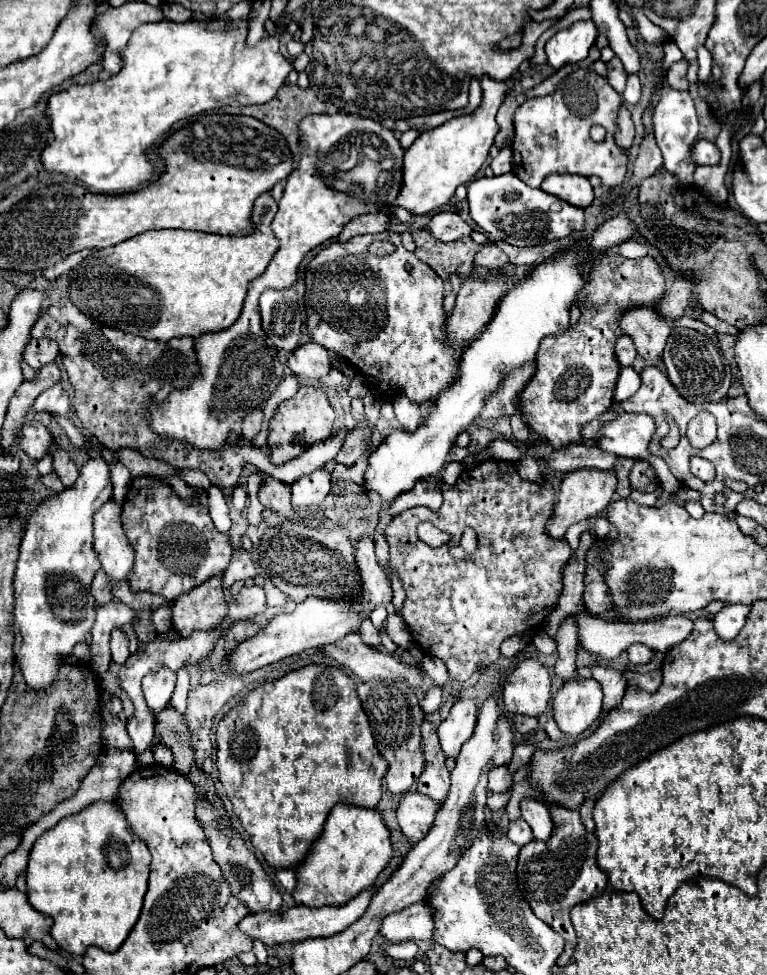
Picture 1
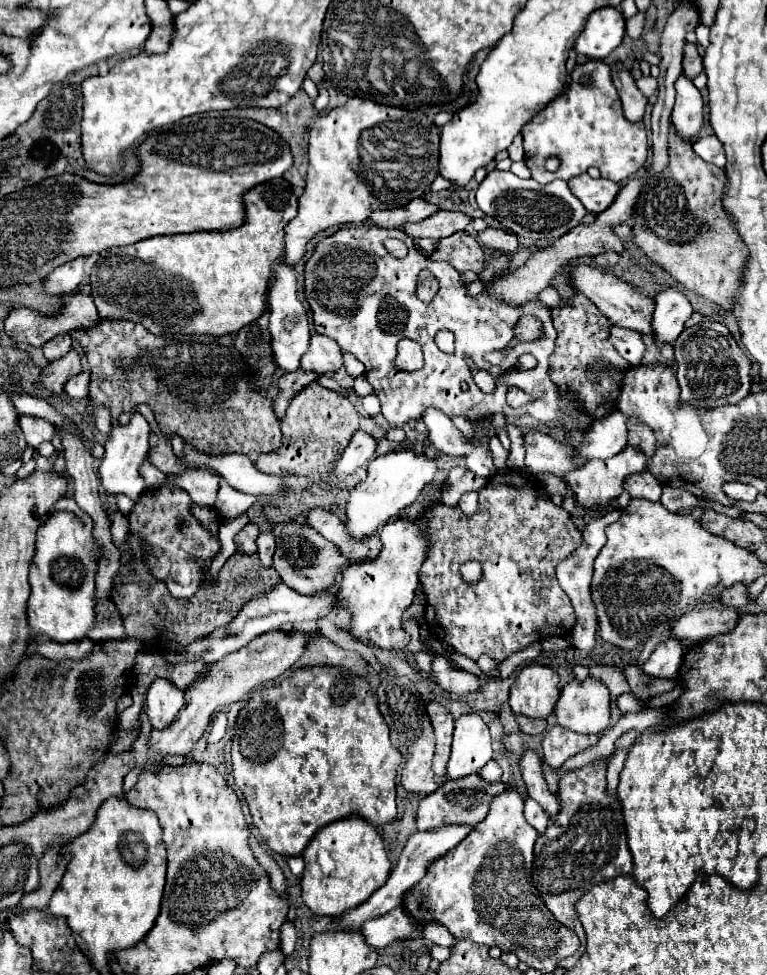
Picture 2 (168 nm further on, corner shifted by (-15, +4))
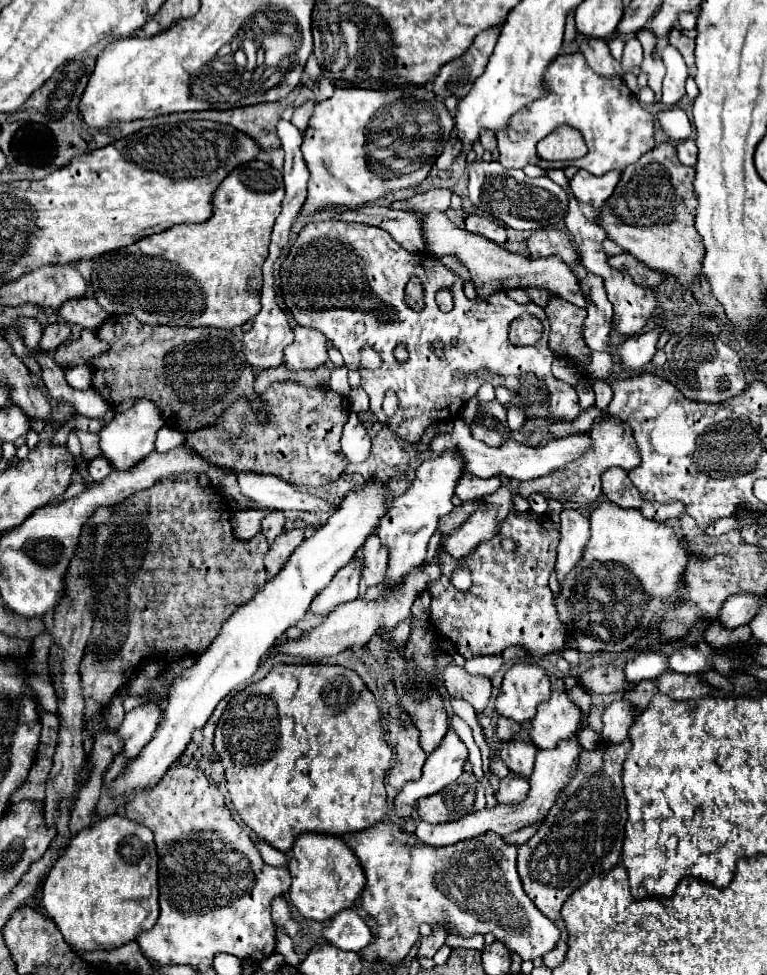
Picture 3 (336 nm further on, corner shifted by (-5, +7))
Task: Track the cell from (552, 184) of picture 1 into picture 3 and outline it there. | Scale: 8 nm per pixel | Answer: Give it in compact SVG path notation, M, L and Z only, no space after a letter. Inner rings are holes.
M579 169L571 177L569 183L571 183L571 189L573 189L577 201L589 203L593 207L601 207L603 201L613 193L619 177L621 177L621 171L613 171L613 173L605 173L601 177L595 177L589 171Z

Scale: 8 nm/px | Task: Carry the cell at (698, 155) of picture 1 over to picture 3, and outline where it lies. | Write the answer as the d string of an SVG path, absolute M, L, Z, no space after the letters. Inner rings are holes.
M685 139L685 141L677 143L675 149L677 149L677 157L679 157L679 161L683 165L689 165L689 167L695 165L695 161L697 161L697 145L695 145L695 141Z

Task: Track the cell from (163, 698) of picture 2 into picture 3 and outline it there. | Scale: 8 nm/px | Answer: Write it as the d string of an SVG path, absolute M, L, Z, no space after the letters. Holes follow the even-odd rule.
M149 703L125 713L117 735L123 739L123 755L127 761L135 759L137 753L151 741L161 721L161 707Z

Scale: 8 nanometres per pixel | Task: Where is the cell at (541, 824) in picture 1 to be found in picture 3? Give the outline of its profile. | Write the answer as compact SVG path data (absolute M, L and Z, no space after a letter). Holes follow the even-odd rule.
M511 739L511 741L505 741L499 745L499 757L505 761L509 771L515 775L521 775L525 779L529 779L533 773L535 753L537 753L537 747L527 741Z

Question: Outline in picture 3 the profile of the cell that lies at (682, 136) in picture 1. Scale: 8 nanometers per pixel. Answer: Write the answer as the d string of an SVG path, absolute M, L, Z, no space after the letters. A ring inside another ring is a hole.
M667 45L663 49L663 63L667 67L665 79L663 79L663 105L671 107L675 105L681 97L685 97L685 81L689 77L687 73L687 65L681 57L681 53L677 49L673 49L673 45Z

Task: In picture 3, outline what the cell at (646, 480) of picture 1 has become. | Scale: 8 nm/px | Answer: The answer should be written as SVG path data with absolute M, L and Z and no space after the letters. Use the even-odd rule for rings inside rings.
M621 467L607 469L601 475L601 489L605 497L613 503L617 503L623 509L639 509L643 503L643 497L637 489L633 489L633 483L627 477L627 471Z

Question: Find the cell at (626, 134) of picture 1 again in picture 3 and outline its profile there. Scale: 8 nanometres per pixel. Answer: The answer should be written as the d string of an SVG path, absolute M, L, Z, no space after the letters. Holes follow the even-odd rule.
M577 33L575 43L593 71L601 75L623 75L619 61L611 57L605 41L589 41L589 37L581 37L581 33Z

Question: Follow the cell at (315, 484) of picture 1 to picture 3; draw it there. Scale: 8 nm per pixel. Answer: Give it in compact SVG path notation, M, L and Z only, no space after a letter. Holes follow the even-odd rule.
M351 413L345 423L341 445L343 445L343 453L347 455L347 459L351 463L361 463L369 457L371 439L369 439L369 433L367 433L363 421L355 413Z

